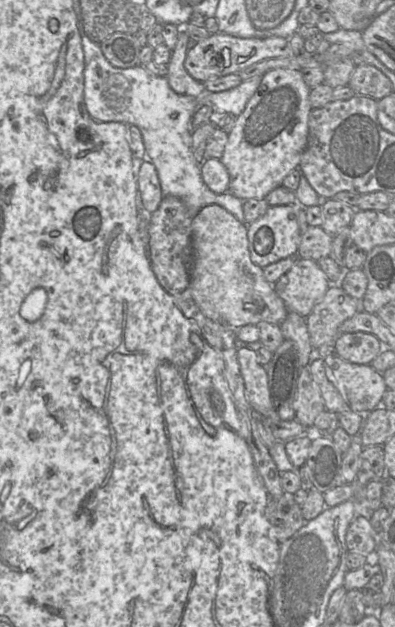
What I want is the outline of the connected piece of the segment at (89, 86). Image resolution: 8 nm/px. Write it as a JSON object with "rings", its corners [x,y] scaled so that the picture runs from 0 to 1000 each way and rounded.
{"rings":[[[197,29],[197,46],[213,83],[213,159],[223,180],[243,193],[309,195],[322,199],[342,199],[362,217],[370,254],[382,257],[403,282],[413,313],[453,316],[494,346],[519,329],[549,325],[587,340],[608,354],[620,356],[615,322],[580,306],[547,309],[516,292],[509,281],[509,263],[499,260],[486,242],[486,187],[511,169],[532,169],[544,185],[590,182],[603,187],[620,174],[633,156],[651,145],[663,121],[646,121],[615,129],[608,136],[562,147],[516,145],[504,155],[448,150],[428,136],[423,123],[392,121],[375,115],[359,104],[309,110],[284,105],[261,88],[253,72],[235,67],[213,49],[210,32]]]}

